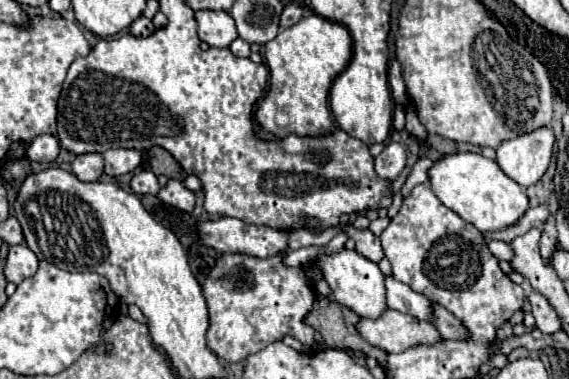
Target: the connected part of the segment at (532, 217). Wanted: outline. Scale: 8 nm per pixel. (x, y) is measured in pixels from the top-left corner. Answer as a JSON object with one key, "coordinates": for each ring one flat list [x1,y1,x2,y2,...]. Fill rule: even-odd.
{"coordinates":[[541,204,541,206,535,206,535,208,529,208,515,224,507,226,505,230,497,230,497,232,483,232,483,238,485,240,503,240,503,242,509,242,513,240,515,236,521,236,525,234,527,230,531,228,541,228,547,220,547,206]]}

